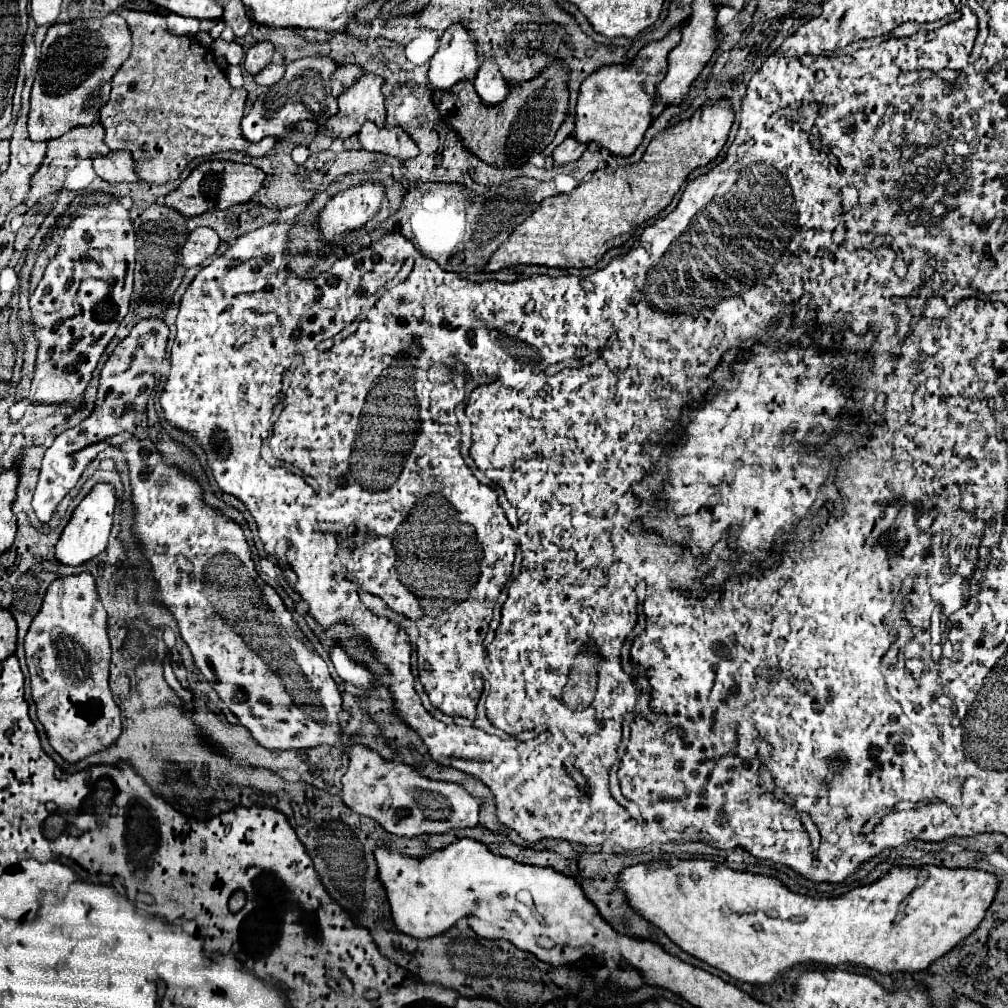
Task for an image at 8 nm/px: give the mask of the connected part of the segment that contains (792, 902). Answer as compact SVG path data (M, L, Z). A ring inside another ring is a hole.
M670 859L670 861L660 861L660 863L642 863L642 865L634 865L622 871L622 875L618 877L620 887L626 889L628 901L630 905L644 915L644 919L648 919L650 923L654 923L656 927L660 927L670 939L674 939L676 945L680 945L686 953L694 955L696 959L728 973L730 977L744 981L744 983L754 983L754 985L774 985L780 983L782 977L786 977L788 971L792 971L796 965L800 963L824 963L828 967L838 967L838 965L858 965L858 967L866 967L866 969L874 969L878 973L914 973L914 971L924 971L932 961L936 961L938 957L942 957L946 951L950 951L958 941L966 939L976 927L978 923L984 919L986 909L990 907L994 893L998 889L998 881L994 875L986 873L986 871L978 871L978 869L946 869L946 867L936 867L936 865L924 865L924 867L890 867L888 873L884 873L880 879L876 879L870 885L862 885L856 887L840 897L830 897L830 899L816 899L816 897L806 897L800 893L790 891L786 885L782 885L778 879L770 877L770 875L754 875L754 873L738 873L732 871L726 865L718 865L714 861L682 861L682 859Z

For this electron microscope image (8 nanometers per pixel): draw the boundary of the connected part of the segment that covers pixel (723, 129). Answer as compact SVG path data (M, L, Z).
M728 97L716 103L706 101L690 119L682 119L674 127L658 133L638 163L614 171L610 167L598 169L590 181L580 183L572 193L542 201L540 207L514 229L508 241L498 247L486 271L498 271L512 265L594 267L608 249L628 241L636 227L664 211L690 171L718 157L732 123L734 109Z

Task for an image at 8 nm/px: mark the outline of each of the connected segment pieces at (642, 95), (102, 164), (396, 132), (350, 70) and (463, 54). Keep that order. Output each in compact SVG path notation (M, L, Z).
M674 27L664 39L644 45L634 59L594 71L594 75L590 75L580 87L574 137L582 143L606 147L614 155L632 155L644 141L644 135L652 123L652 111L658 103L656 87L668 71L668 53L680 43L680 35L682 27Z
M110 151L108 155L92 155L92 165L98 177L118 183L118 181L138 181L134 175L132 155L128 151Z
M364 123L360 135L360 143L366 151L378 151L386 155L394 155L398 159L410 159L418 155L418 145L402 127L374 127L374 123Z
M344 63L338 65L336 71L330 77L330 85L332 85L332 95L338 97L344 89L348 89L358 77L362 75L362 69L356 63Z
M454 23L444 31L440 49L434 53L428 71L432 91L450 89L460 79L474 79L478 73L478 41L464 23Z

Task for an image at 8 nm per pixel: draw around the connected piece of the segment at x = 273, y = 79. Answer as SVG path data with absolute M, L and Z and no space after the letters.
M270 63L270 65L264 67L260 73L254 75L254 81L256 81L258 85L270 87L270 85L274 85L274 83L278 83L278 81L282 79L284 69L286 69L286 67L284 67L282 63Z

